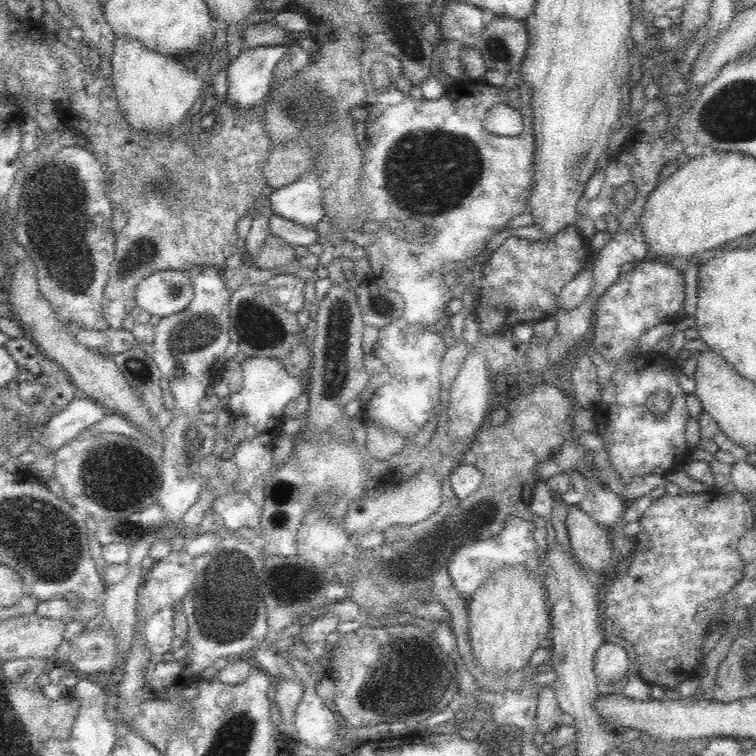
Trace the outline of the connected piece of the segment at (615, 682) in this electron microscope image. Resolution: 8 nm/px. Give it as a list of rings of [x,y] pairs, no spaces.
[[[606,640],[594,656],[594,674],[600,694],[617,694],[628,680],[628,654],[617,643]]]

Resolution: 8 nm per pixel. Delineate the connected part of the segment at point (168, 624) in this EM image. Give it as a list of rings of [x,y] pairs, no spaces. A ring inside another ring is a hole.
[[[164,608],[154,612],[144,622],[144,643],[150,651],[151,661],[158,663],[166,652],[171,652],[173,634],[173,622],[176,616],[176,608]]]

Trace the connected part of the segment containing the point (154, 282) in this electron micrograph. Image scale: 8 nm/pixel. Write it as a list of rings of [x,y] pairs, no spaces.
[[[159,270],[138,283],[135,290],[136,308],[159,318],[185,311],[193,297],[193,286],[181,270]]]

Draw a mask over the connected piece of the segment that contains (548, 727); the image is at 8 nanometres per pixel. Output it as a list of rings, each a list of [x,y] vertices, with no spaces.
[[[550,688],[538,692],[536,731],[548,736],[557,726],[573,726],[572,718],[560,709],[556,694]]]

